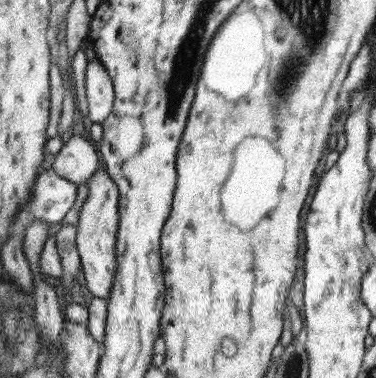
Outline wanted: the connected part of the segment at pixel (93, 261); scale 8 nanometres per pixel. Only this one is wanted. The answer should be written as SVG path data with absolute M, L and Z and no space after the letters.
M101 166L95 169L85 184L88 187L88 194L78 213L75 246L88 291L93 297L106 300L115 270L115 235L118 225L117 187Z

